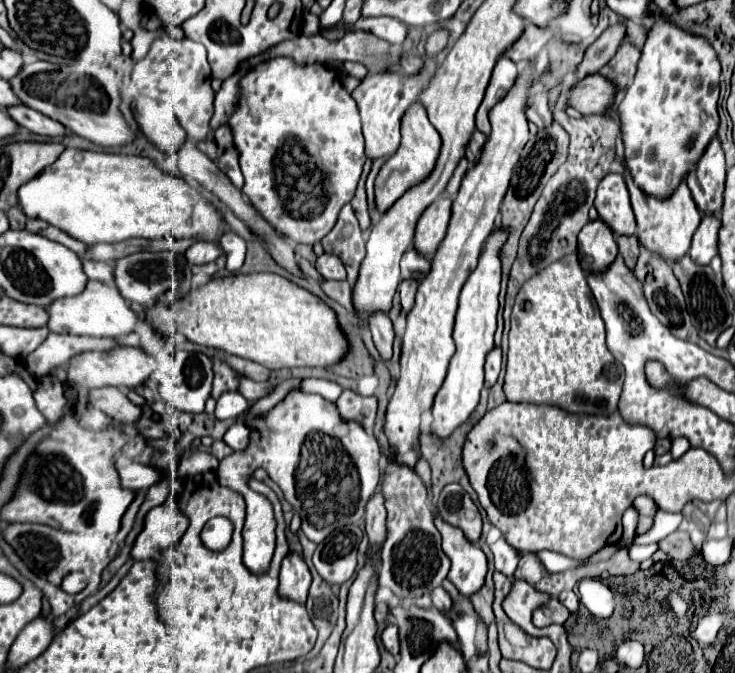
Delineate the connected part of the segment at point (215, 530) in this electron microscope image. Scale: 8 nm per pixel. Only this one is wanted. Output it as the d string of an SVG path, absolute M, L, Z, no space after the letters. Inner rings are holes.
M216 517L206 523L202 531L202 541L208 545L212 551L220 551L228 545L232 537L232 523L226 517Z

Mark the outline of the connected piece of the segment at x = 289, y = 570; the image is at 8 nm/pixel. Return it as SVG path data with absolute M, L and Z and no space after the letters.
M290 551L284 557L282 569L280 569L280 595L292 601L306 603L310 583L312 583L312 575L304 557L296 551Z

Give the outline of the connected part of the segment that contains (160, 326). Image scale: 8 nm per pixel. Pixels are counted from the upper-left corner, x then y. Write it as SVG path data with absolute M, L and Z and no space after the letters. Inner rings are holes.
M236 273L212 279L192 289L184 299L176 293L166 293L162 305L144 311L146 321L156 331L170 339L174 331L180 331L198 345L258 361L270 371L282 367L332 367L350 353L350 343L336 319L336 311L318 295L276 273ZM162 305L170 307L170 311L162 311Z

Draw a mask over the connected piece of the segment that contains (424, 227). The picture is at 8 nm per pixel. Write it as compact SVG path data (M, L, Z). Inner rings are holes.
M442 195L422 213L416 225L416 239L414 239L416 245L414 247L420 249L420 253L424 255L434 253L442 237L446 237L450 217L452 217L452 199Z

